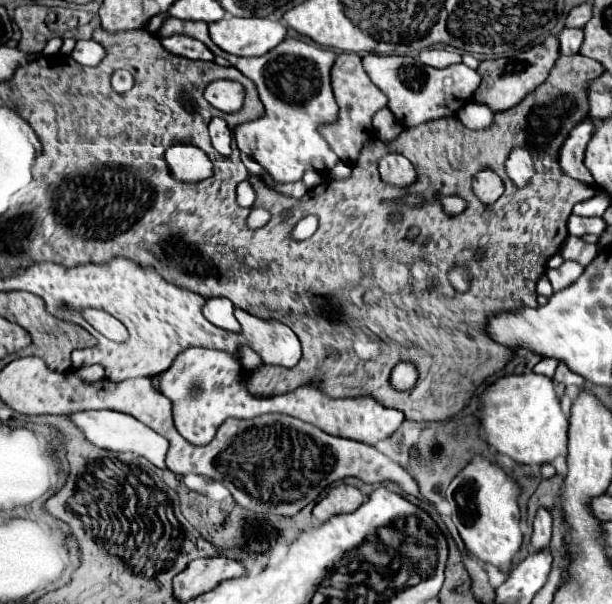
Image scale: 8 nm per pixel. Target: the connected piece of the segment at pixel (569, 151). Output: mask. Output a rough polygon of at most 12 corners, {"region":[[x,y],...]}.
{"region":[[579,123],[561,147],[563,171],[569,177],[593,185],[585,167],[585,147],[595,125]]}

